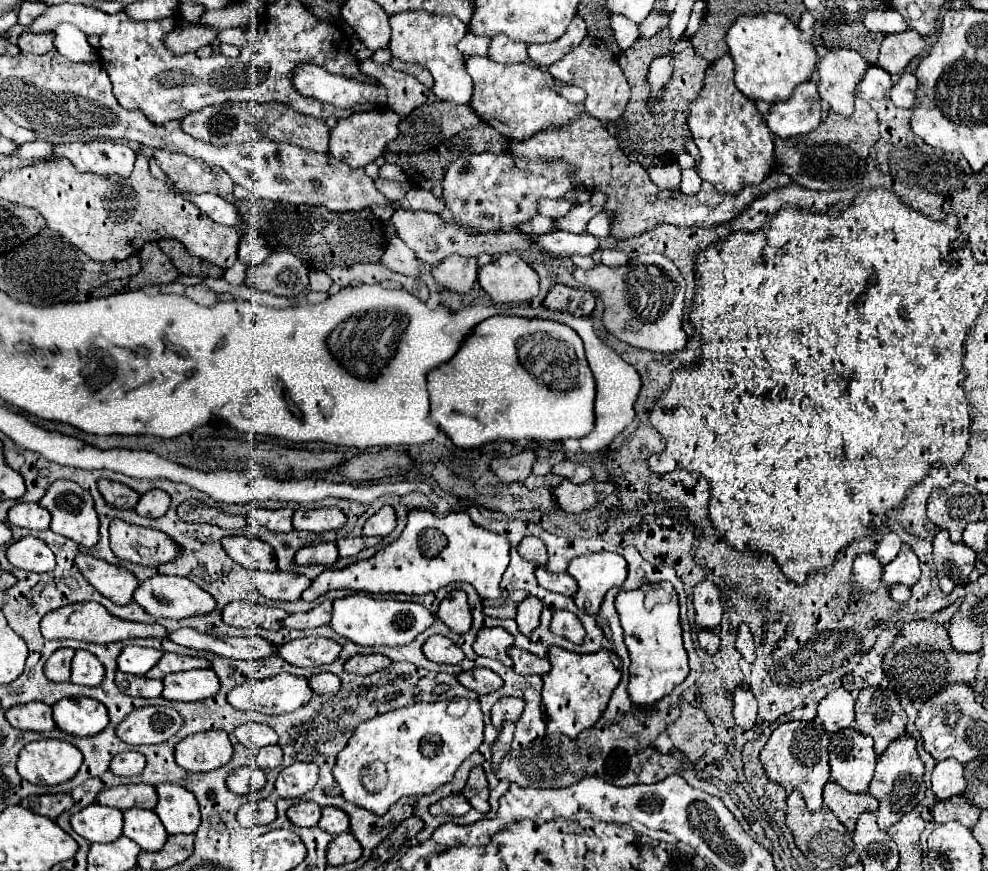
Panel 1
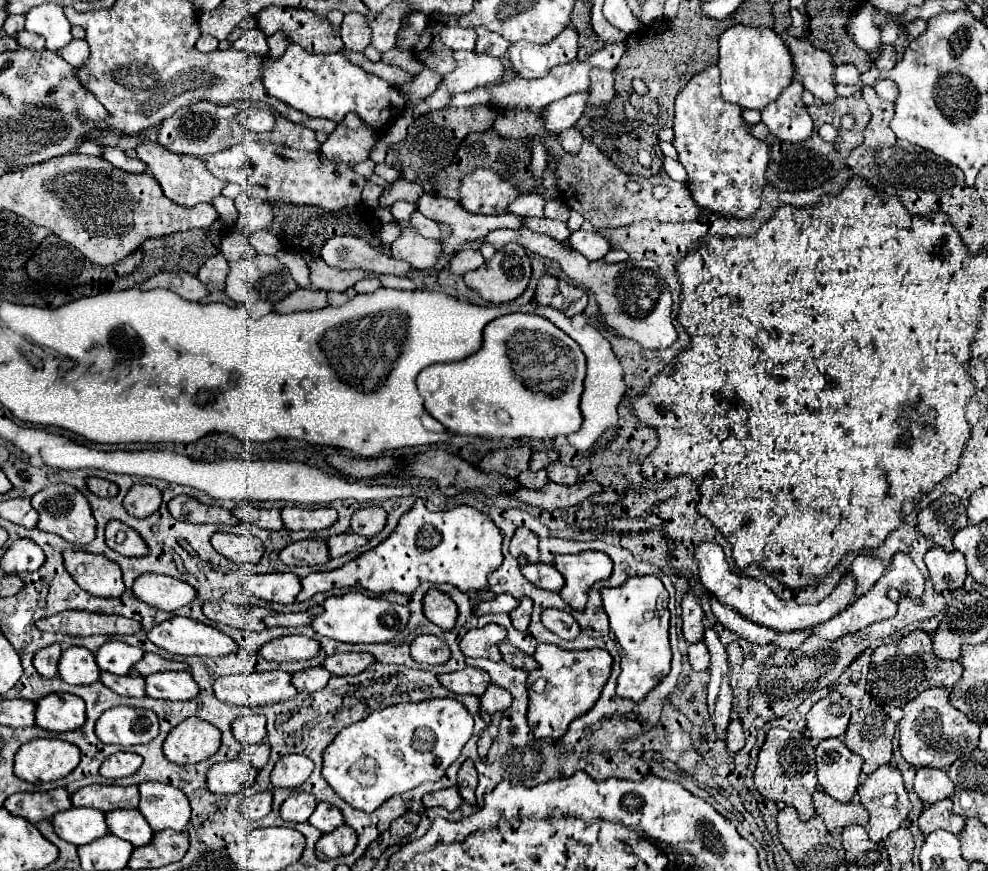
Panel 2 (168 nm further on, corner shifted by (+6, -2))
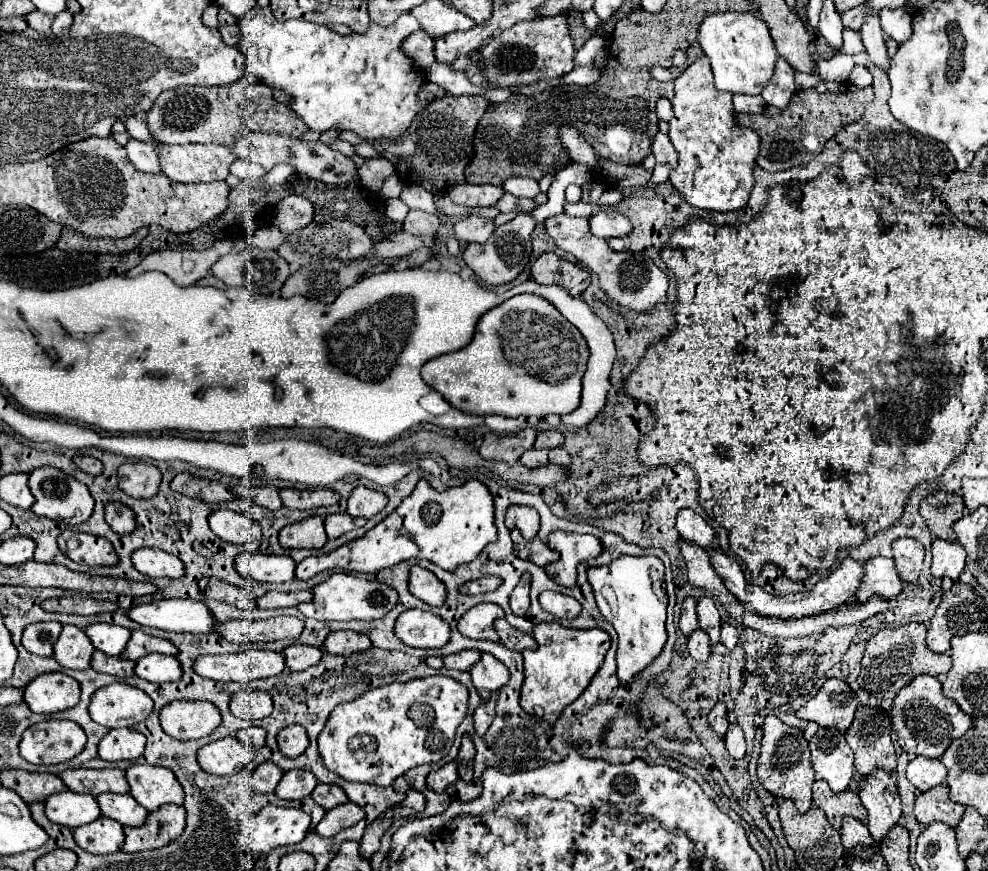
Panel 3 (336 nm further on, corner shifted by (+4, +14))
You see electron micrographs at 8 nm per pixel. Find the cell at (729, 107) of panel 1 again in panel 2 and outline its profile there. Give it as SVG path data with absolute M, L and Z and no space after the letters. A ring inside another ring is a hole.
M716 64L698 72L686 88L676 98L676 118L674 118L674 146L678 150L680 162L688 172L688 188L702 208L708 208L722 216L748 218L760 206L760 194L766 186L766 168L768 168L768 146L754 138L748 130L748 124L742 118L742 110L736 104L722 100L720 94L720 70Z

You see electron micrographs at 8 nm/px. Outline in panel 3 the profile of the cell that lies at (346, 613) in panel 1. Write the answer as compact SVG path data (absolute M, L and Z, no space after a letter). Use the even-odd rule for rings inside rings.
M346 572L332 574L330 578L326 578L318 586L314 586L312 594L314 594L312 602L298 604L298 610L306 618L324 620L324 622L330 622L330 620L342 620L342 622L348 622L348 620L376 620L376 618L386 616L386 612L390 612L398 602L398 594L390 586L386 586L378 580L358 578L358 576L352 576L352 574L346 574Z

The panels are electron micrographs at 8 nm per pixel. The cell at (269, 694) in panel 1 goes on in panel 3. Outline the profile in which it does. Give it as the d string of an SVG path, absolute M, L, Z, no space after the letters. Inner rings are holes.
M248 650L240 654L198 656L194 672L222 682L252 682L276 676L284 670L284 656L272 650Z

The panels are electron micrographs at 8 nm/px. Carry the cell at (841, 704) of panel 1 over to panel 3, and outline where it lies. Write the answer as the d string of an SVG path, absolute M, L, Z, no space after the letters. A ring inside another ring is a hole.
M828 678L818 694L810 698L796 716L802 720L812 720L822 728L838 728L846 732L854 720L858 708L858 696L852 688L838 678Z

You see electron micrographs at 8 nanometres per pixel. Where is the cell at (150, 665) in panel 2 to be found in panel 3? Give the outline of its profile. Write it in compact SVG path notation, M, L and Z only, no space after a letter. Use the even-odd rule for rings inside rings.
M134 630L130 634L130 640L122 652L124 658L128 660L138 660L140 656L144 654L150 654L150 652L160 652L160 654L170 654L170 656L176 656L178 648L174 648L174 644L170 644L168 640L164 638L156 638L156 636L148 636L144 634L142 630Z

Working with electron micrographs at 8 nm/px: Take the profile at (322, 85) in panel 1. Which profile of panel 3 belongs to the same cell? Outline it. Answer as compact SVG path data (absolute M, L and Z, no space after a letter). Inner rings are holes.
M268 6L250 8L248 14L238 20L238 26L240 32L244 26L254 30L254 34L248 34L252 38L244 38L242 34L238 42L238 48L246 56L246 74L250 74L252 80L258 84L266 84L270 88L282 90L290 98L290 108L304 120L304 124L310 130L316 132L350 130L370 142L378 138L386 138L394 142L408 130L414 116L420 112L422 102L418 98L418 92L426 78L422 72L418 74L414 66L414 58L406 56L400 46L406 36L418 30L418 20L414 20L408 12L404 12L390 26L380 26L376 22L370 22L364 34L352 32L348 36L340 36L330 28L326 28L324 24L314 24L304 20L276 20Z

